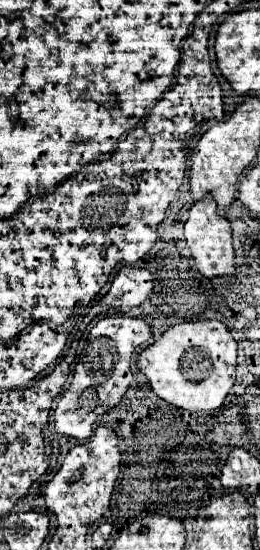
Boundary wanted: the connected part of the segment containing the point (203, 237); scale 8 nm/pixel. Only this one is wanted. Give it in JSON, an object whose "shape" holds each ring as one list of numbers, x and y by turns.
{"shape":[[207,197,191,207,189,219,185,223,185,241,187,241,187,247,191,249,191,257,195,261,195,267,203,277,213,279,213,277,223,277,223,275,235,273,231,225,225,217,217,215,217,205,211,197]]}

